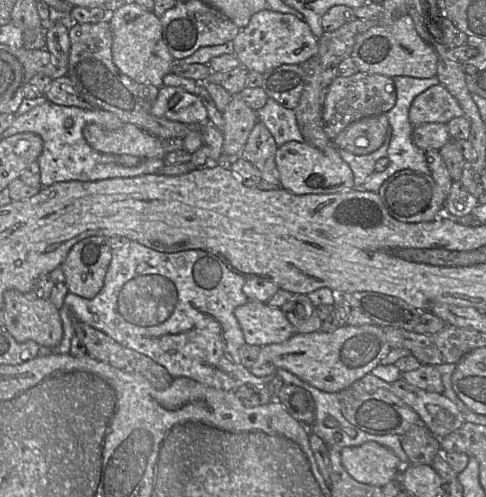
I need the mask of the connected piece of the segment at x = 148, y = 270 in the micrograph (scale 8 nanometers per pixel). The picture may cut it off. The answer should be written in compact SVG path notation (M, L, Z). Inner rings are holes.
M130 241L112 250L101 291L92 299L69 291L65 296L65 307L72 313L74 321L88 324L121 346L147 356L164 367L173 378L186 377L212 388L230 391L243 385L267 385L273 378L273 375L254 376L240 360L240 349L246 342L234 310L249 301L242 290L245 280L209 252L161 253Z

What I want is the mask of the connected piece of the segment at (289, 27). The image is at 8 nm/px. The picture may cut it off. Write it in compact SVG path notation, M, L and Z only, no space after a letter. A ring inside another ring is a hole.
M270 8L252 15L248 25L241 29L235 39L234 55L248 71L261 74L283 64L302 65L318 52L318 41L308 24L289 13Z

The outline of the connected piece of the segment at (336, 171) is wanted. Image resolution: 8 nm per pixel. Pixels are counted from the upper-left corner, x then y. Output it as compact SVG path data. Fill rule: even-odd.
M287 142L278 147L275 163L280 187L295 195L342 193L354 188L352 170L333 142L322 150L305 142Z

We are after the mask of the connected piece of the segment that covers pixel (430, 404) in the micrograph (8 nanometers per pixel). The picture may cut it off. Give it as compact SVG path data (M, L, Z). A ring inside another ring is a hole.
M403 379L391 386L395 395L419 415L421 424L437 439L453 433L466 422L457 406L443 394L427 392Z

